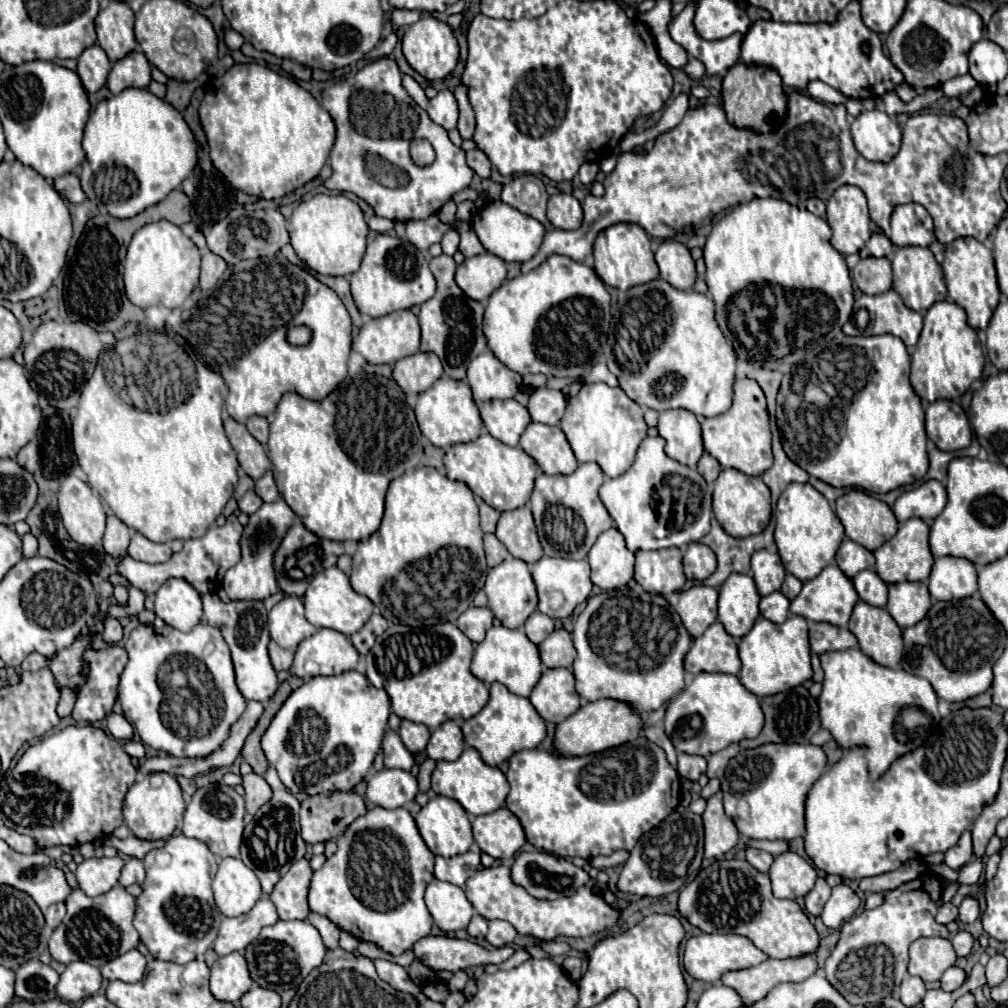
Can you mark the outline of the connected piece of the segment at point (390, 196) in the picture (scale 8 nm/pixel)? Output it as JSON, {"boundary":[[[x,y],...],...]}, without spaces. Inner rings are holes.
{"boundary":[[[376,62],[366,64],[356,76],[346,78],[338,84],[332,84],[330,88],[326,88],[322,92],[322,106],[328,110],[328,114],[332,116],[334,124],[336,124],[336,142],[334,142],[332,152],[330,152],[330,166],[332,166],[334,174],[324,182],[324,186],[332,192],[352,192],[352,194],[356,194],[358,198],[366,200],[374,208],[376,216],[382,216],[382,218],[388,218],[388,220],[400,220],[400,222],[424,220],[424,218],[436,214],[456,192],[468,188],[474,172],[466,166],[464,150],[454,146],[450,142],[446,130],[440,128],[438,124],[434,124],[422,108],[418,108],[418,114],[420,114],[418,138],[426,138],[436,150],[436,160],[426,168],[418,168],[416,164],[412,164],[409,141],[402,138],[372,139],[368,136],[360,136],[358,132],[352,130],[350,120],[348,120],[348,100],[350,100],[350,94],[354,90],[376,90],[374,88],[374,84],[376,84],[374,64]],[[368,154],[375,154],[392,164],[400,166],[402,170],[406,170],[408,176],[410,176],[408,186],[386,188],[386,186],[378,184],[376,180],[368,178],[366,170],[364,170],[364,160],[366,160]]]}

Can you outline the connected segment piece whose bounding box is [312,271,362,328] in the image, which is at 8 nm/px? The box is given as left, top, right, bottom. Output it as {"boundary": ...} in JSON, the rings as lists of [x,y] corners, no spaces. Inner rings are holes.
{"boundary":[[[312,271],[312,274],[320,279],[320,282],[324,282],[326,286],[330,286],[330,288],[340,296],[340,300],[344,302],[344,306],[346,306],[346,310],[348,310],[354,326],[360,328],[360,326],[362,326],[362,316],[360,316],[360,312],[358,312],[358,308],[356,308],[356,304],[354,304],[354,300],[352,300],[348,280],[346,280],[346,278],[332,278],[332,276],[319,276],[314,271]]]}

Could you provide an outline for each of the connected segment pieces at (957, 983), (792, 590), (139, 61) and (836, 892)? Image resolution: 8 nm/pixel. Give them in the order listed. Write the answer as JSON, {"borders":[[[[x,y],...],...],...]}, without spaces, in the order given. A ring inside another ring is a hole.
{"borders":[[[[952,966],[952,968],[948,968],[948,970],[942,974],[940,984],[942,984],[942,990],[944,990],[944,992],[954,992],[954,990],[958,990],[958,988],[964,984],[964,980],[966,980],[964,970],[958,968],[958,966]]],[[[786,574],[786,580],[784,580],[780,592],[782,592],[784,596],[788,596],[788,600],[794,600],[794,598],[798,596],[800,588],[802,588],[802,582],[800,582],[798,578],[794,578],[792,574]]],[[[130,52],[118,60],[108,74],[108,90],[120,94],[126,88],[146,88],[150,84],[150,62],[142,52]]],[[[840,884],[832,888],[832,896],[824,904],[820,918],[826,928],[838,930],[844,924],[844,920],[848,920],[856,912],[858,906],[860,906],[860,898],[846,884]]]]}

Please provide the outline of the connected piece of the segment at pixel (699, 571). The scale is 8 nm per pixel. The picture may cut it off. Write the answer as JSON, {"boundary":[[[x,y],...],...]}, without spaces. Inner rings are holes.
{"boundary":[[[702,542],[688,544],[684,552],[684,572],[688,580],[706,580],[716,570],[716,554]]]}

